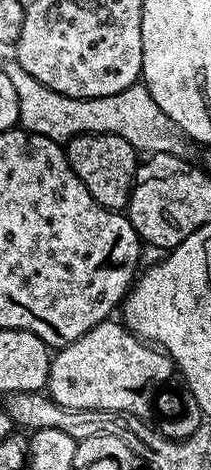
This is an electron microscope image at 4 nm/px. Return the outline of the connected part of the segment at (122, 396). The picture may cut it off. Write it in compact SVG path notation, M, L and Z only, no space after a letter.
M110 319L100 321L87 335L60 346L52 354L47 392L64 409L106 409L148 418L157 390L174 373L168 353L142 341L120 320Z

